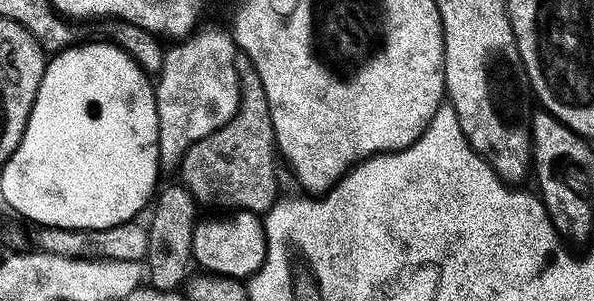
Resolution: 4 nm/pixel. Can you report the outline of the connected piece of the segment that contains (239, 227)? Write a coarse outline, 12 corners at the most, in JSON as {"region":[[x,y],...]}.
{"region":[[236,210],[200,220],[192,258],[245,279],[267,254],[264,220]]}

